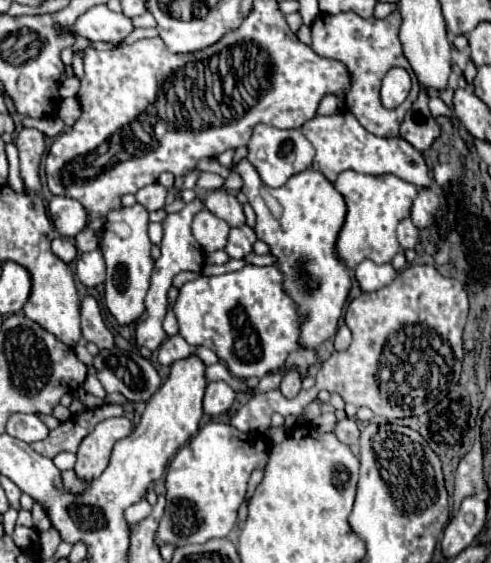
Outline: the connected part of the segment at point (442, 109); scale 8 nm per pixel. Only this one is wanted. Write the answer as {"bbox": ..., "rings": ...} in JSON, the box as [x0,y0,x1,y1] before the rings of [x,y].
{"bbox":[430,91,450,117],"rings":[[[430,91],[430,111],[434,117],[438,115],[450,115],[450,107],[444,105],[444,101],[438,97],[436,91]]]}

